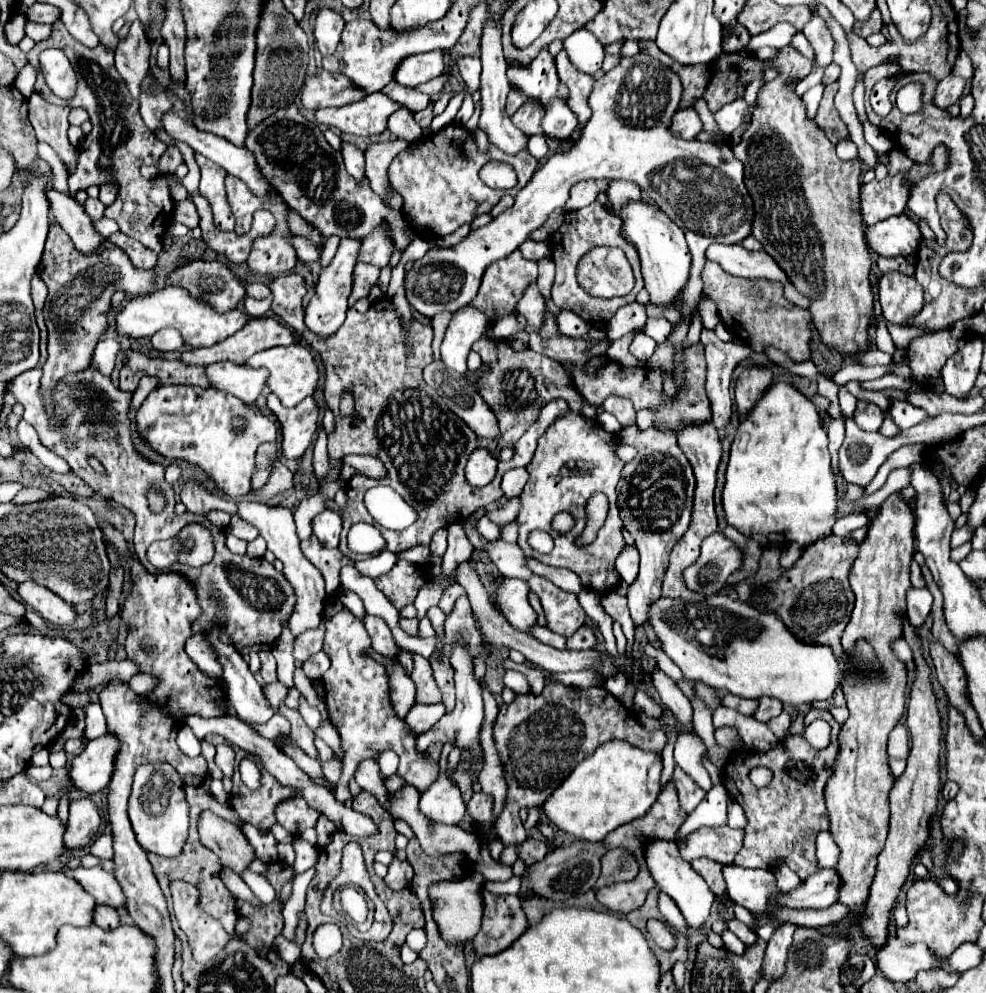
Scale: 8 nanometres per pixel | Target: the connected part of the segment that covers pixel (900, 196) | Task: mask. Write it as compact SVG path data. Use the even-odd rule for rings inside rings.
M938 146L934 150L934 160L930 166L912 166L910 174L902 178L898 176L886 176L884 180L872 180L868 184L860 186L860 216L866 226L872 226L880 220L886 220L890 216L898 216L906 210L908 192L926 170L944 170L946 168L946 148Z

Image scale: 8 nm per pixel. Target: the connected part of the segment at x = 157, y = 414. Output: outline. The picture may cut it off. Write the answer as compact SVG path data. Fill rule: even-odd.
M158 386L152 390L136 412L136 428L152 450L168 460L184 460L192 466L200 466L216 488L232 498L250 492L256 450L260 444L276 440L278 432L268 416L250 410L236 396L198 386ZM234 416L248 420L246 432L236 434L232 430Z

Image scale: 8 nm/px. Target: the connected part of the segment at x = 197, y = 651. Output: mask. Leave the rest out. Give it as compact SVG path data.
M194 634L194 638L190 638L190 642L186 642L186 652L204 674L210 674L212 678L222 676L222 664L218 660L218 654L214 652L212 644L206 640L206 634Z

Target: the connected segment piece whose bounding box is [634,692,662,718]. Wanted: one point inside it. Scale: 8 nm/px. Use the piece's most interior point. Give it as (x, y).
(648, 706)

